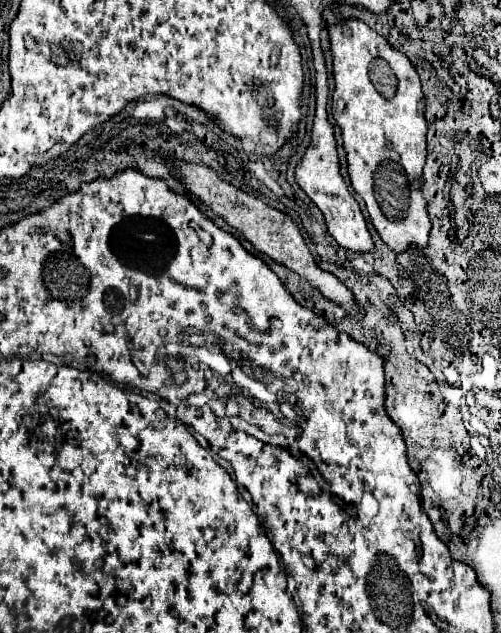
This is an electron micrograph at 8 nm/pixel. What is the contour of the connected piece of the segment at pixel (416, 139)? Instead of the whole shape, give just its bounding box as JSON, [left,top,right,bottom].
[329,19,431,251]

